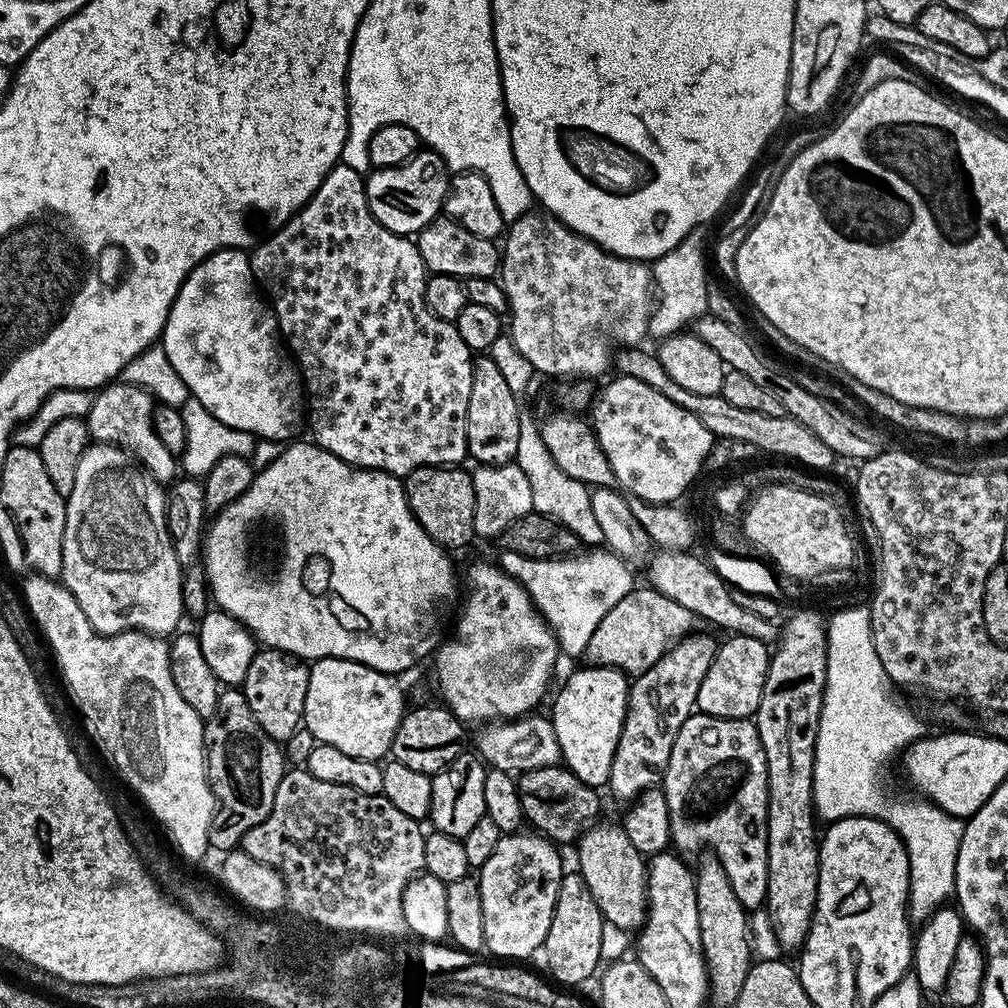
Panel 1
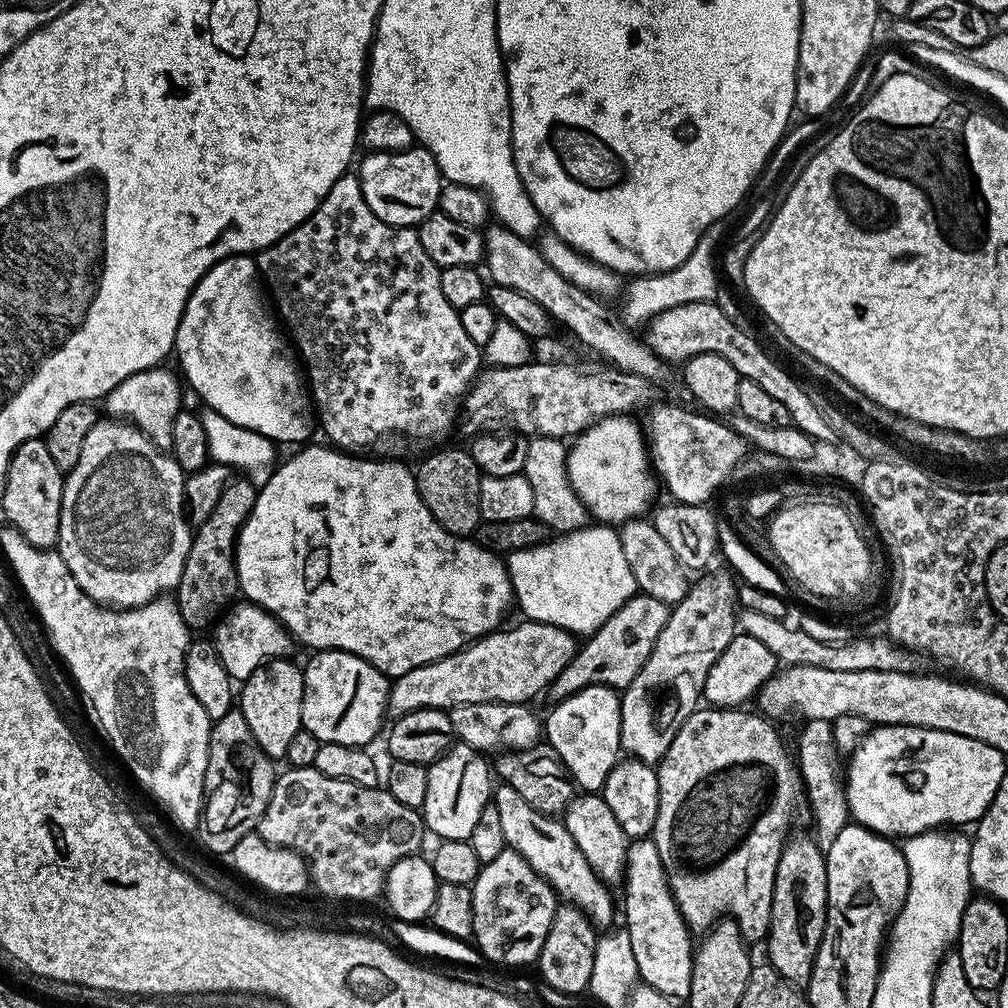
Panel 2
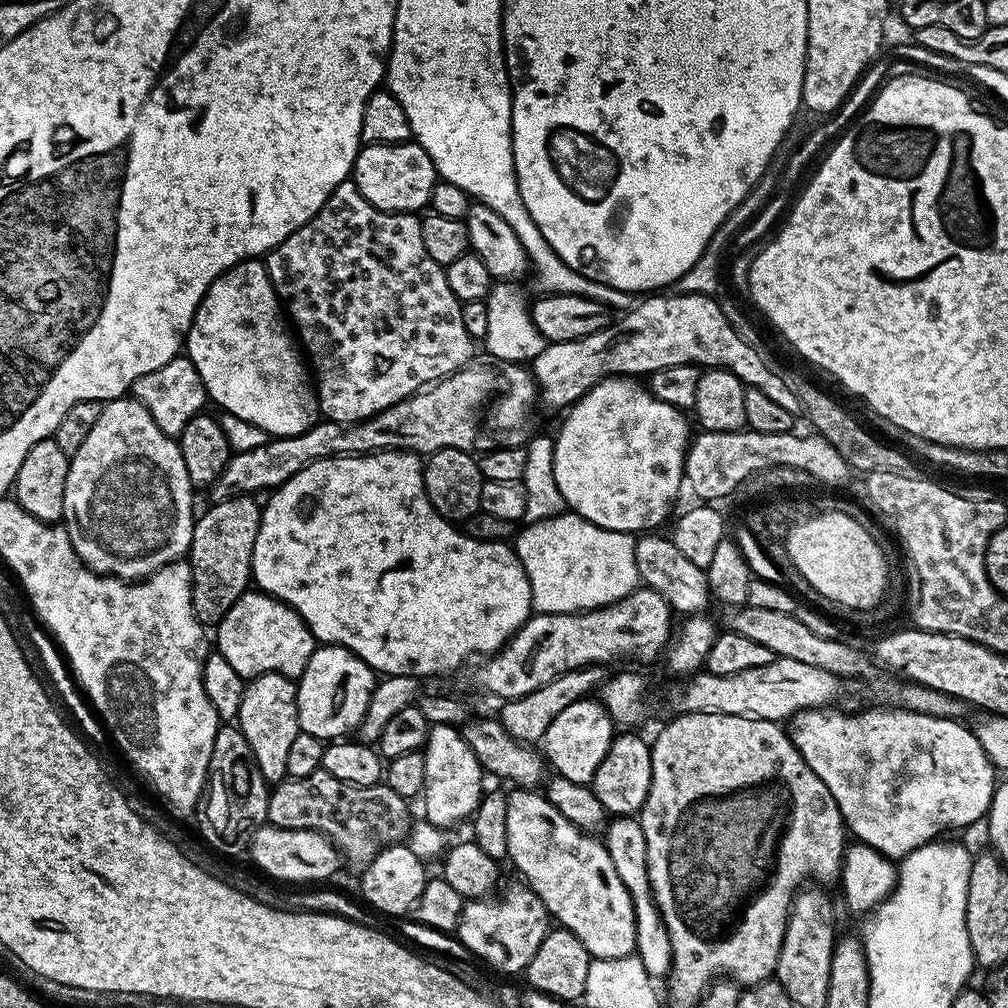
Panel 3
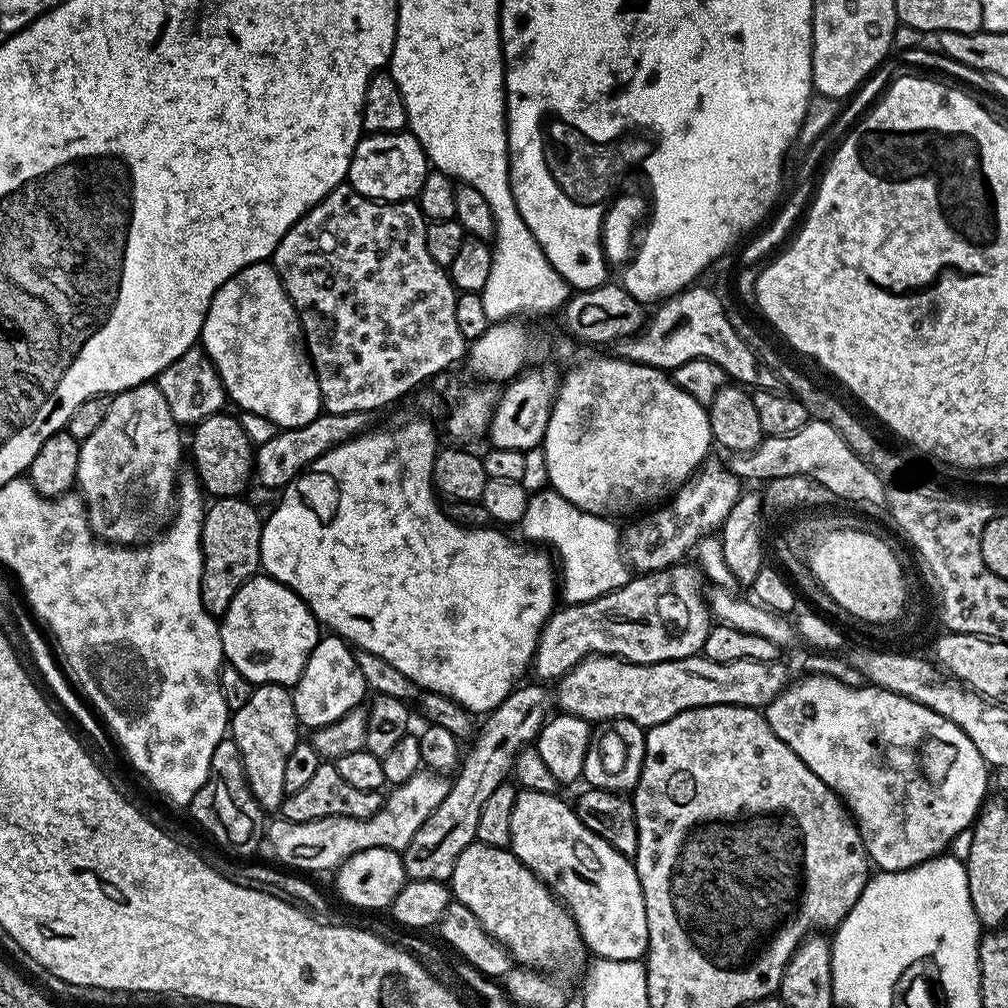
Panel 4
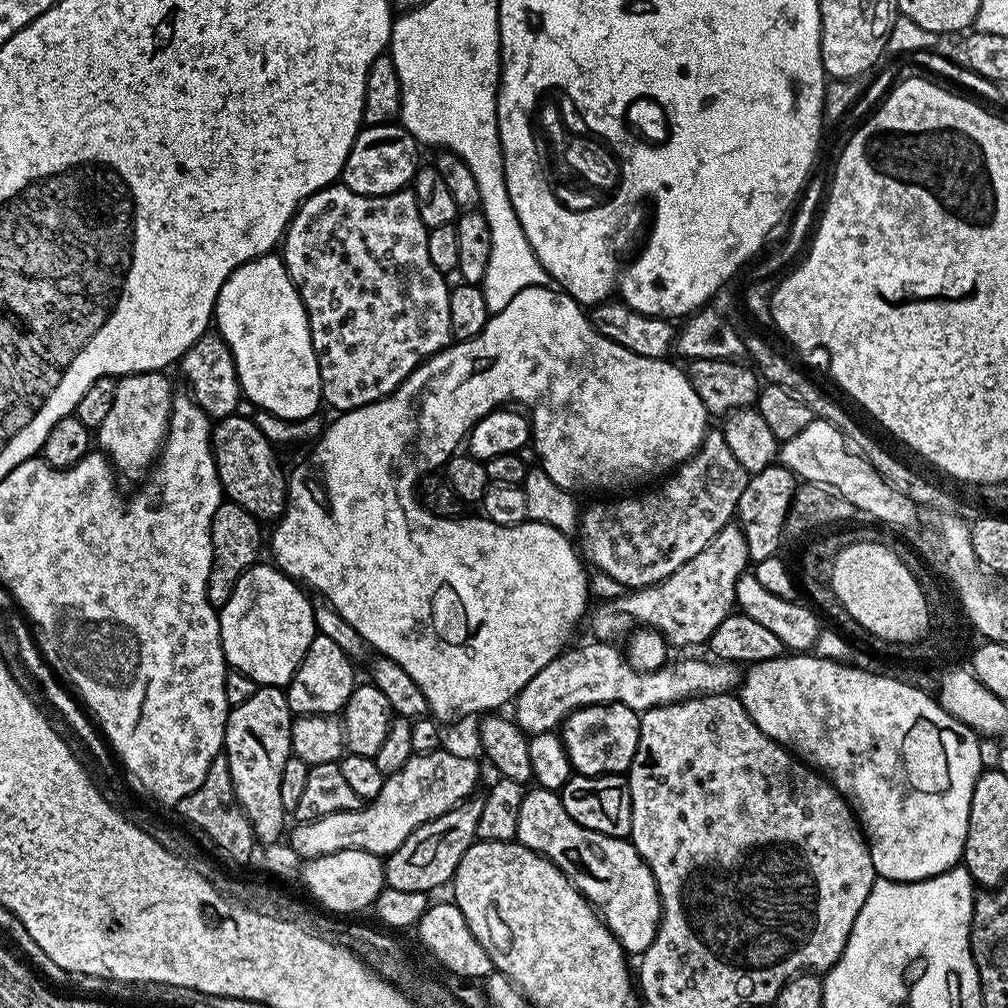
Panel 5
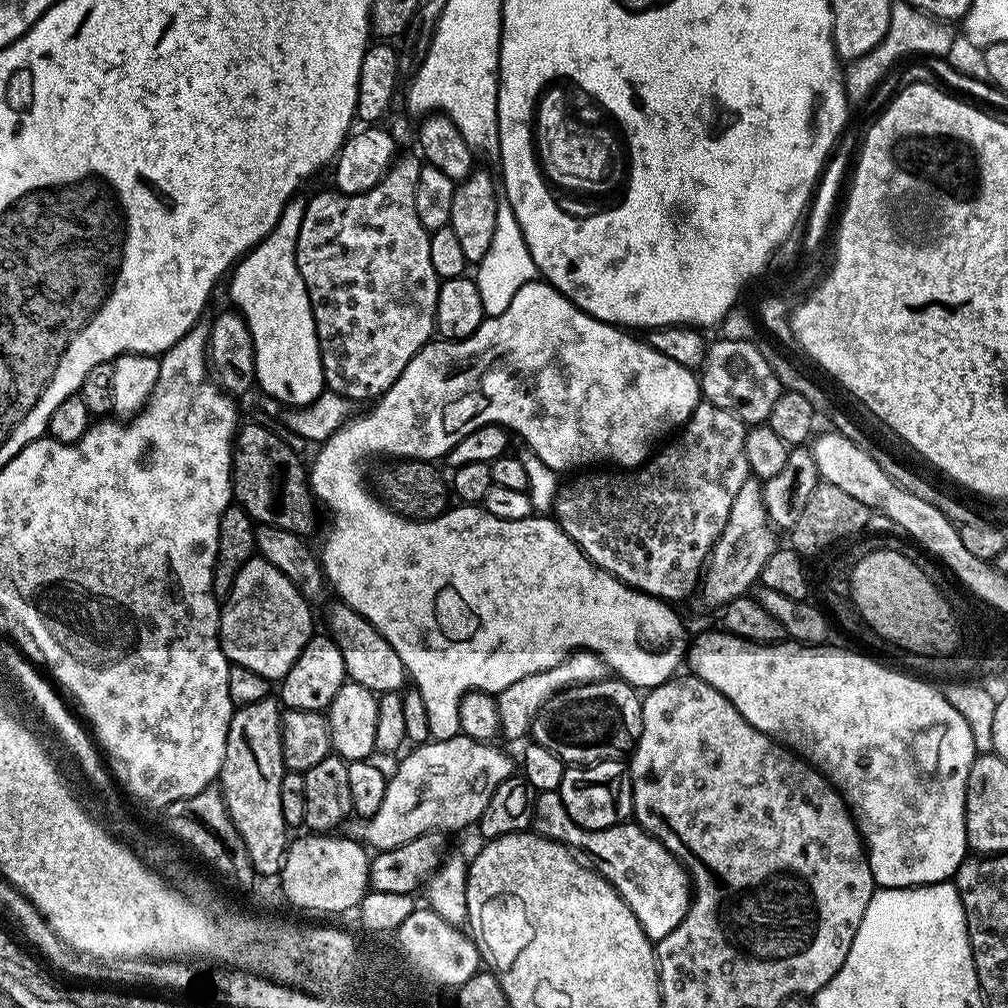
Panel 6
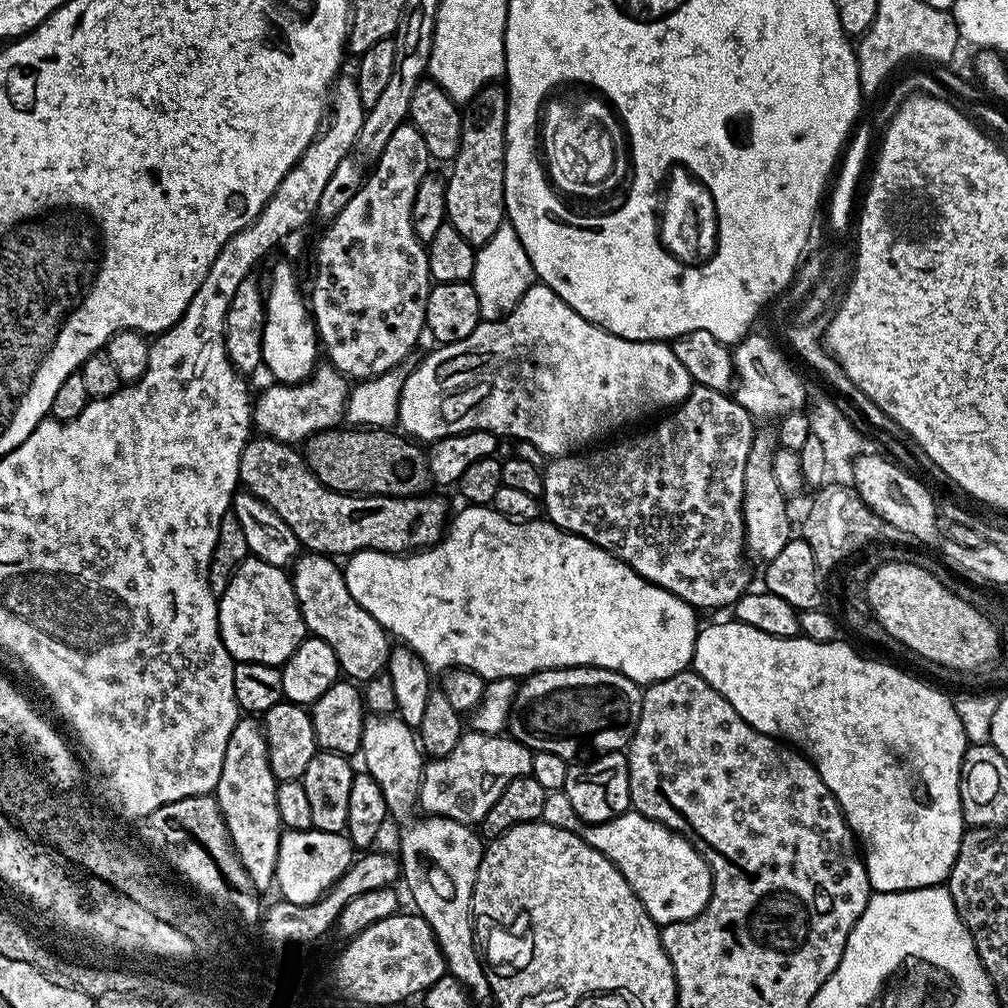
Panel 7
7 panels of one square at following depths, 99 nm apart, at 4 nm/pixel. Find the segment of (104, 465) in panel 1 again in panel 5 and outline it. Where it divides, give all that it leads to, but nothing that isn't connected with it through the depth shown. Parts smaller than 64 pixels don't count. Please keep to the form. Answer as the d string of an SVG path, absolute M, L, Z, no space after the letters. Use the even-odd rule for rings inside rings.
M163 371L135 372L121 376L116 381L114 406L98 429L98 448L112 461L113 469L123 479L125 476L128 480L136 480L135 482L143 481L164 446L174 395L172 384L164 375Z

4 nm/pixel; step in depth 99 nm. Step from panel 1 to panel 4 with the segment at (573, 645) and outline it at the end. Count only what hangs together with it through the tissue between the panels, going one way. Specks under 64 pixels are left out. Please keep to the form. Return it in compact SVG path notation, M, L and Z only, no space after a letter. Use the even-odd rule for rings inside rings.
M551 486L529 495L522 529L530 539L549 544L544 546L558 557L562 596L568 604L584 604L607 592L615 592L629 580L630 565L622 551L622 532L612 524L615 523L607 516L595 516L566 502L566 498L562 498L562 494L555 492Z

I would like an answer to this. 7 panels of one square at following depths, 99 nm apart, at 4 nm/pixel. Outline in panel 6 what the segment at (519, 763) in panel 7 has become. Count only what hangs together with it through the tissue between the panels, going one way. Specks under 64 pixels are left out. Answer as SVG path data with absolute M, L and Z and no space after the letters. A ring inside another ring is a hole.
M461 734L449 740L429 739L427 744L417 744L408 750L412 752L405 751L399 757L401 760L396 773L388 776L386 798L382 798L382 806L378 806L378 810L374 810L374 814L367 819L357 819L351 835L363 841L369 849L385 852L427 832L451 834L455 828L464 828L467 824L475 825L482 810L486 810L486 802L490 802L490 794L494 794L496 787L514 772L511 758L502 749L495 748L496 746L495 743L483 744Z

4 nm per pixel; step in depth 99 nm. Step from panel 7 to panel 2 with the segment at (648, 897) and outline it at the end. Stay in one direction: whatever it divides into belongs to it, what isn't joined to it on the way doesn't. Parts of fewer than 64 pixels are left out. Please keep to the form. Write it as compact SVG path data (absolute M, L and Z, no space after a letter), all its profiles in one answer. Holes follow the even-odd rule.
M497 783L495 785L494 803L498 806L502 838L505 845L522 857L556 891L556 895L561 901L570 903L575 908L581 908L593 925L601 926L600 924L610 923L612 920L612 896L608 893L611 892L609 885L600 879L600 875L586 862L586 858L582 858L582 850L578 850L574 838L570 838L563 823L555 816L547 816L534 810L534 806L530 806L530 802L523 800L522 794L518 794L518 790L510 790L508 784Z

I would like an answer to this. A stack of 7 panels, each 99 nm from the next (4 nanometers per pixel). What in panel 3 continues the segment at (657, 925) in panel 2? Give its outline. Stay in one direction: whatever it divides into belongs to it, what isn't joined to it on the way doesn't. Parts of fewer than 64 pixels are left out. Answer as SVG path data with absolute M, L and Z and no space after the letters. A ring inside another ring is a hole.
M612 816L602 832L602 843L610 854L610 862L614 862L614 870L618 870L618 878L626 886L632 899L636 915L636 950L649 975L653 978L667 977L672 966L672 951L668 931L660 921L660 912L656 909L656 901L652 898L652 887L648 881L648 863L646 862L646 834L642 830L636 816Z

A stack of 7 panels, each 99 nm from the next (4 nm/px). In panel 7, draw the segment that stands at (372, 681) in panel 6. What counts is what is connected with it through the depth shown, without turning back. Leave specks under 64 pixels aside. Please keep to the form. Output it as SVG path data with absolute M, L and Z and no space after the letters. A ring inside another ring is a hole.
M305 551L296 556L291 565L290 579L292 589L296 592L296 601L304 619L305 629L311 635L317 636L322 642L326 642L326 646L330 646L330 650L334 650L334 658L338 658L340 671L347 679L353 682L367 682L379 672L387 669L390 651L389 633L385 632L383 626L369 612L362 610L362 606L358 606L358 602L354 602L350 590L346 590L346 578L341 565L333 557L319 552Z

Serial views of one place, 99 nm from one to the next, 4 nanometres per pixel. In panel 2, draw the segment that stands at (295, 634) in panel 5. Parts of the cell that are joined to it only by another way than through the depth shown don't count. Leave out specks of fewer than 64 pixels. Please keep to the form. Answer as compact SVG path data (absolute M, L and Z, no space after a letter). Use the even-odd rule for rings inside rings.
M236 602L221 615L215 625L214 645L222 666L226 666L233 681L243 682L260 664L267 660L282 660L291 657L294 638L284 629L276 617L256 604Z

